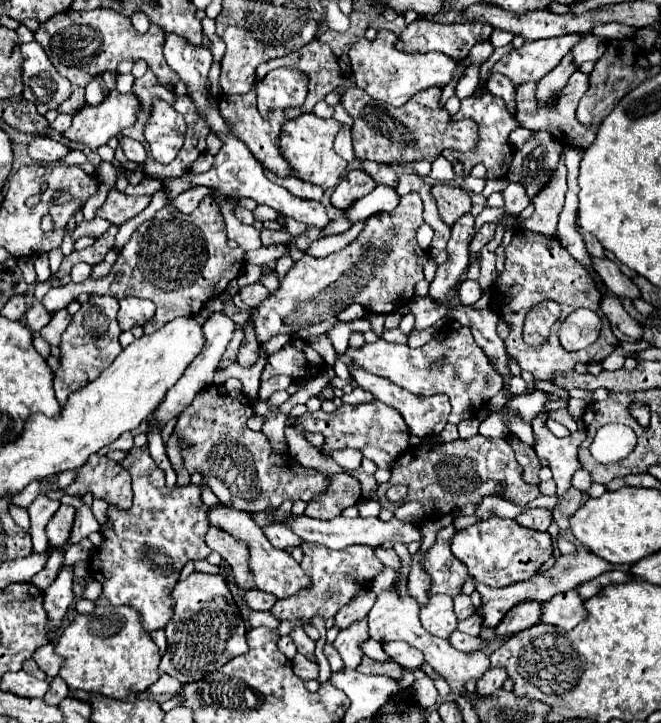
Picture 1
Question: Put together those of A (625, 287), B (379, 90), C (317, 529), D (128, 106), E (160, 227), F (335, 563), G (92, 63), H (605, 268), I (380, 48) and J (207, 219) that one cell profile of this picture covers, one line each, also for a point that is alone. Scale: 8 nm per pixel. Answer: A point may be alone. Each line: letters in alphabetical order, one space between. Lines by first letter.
A H
B I
C
D
E J
F
G

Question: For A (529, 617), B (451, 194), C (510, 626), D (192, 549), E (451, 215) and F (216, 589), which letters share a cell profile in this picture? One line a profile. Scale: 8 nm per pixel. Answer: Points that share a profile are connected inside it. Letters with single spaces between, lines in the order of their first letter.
A C
B E
D
F

